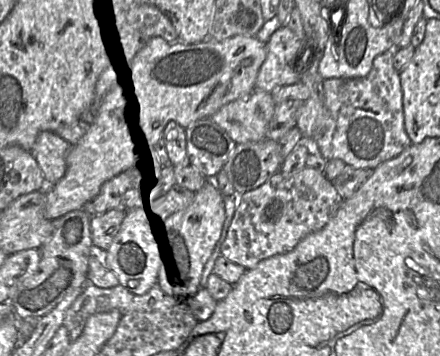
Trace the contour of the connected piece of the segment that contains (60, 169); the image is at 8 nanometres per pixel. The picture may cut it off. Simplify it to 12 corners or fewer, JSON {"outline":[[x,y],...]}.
{"outline":[[52,131],[31,150],[47,186],[66,172],[71,144]]}

